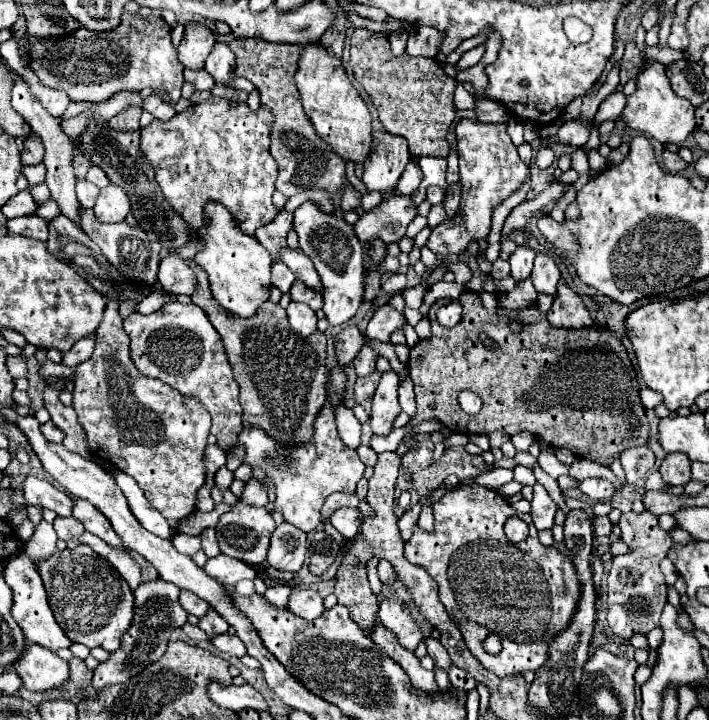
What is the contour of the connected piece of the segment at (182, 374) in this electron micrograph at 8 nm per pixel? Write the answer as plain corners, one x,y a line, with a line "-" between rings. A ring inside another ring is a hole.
171,301
149,315
131,313
123,327
131,339
131,357
139,371
147,377
161,379
183,395
197,397
213,417
211,433
217,437
217,445
223,449
231,447
231,443
235,443
235,435
243,429
239,385
233,379
233,369
223,349
221,335
215,331
205,311
195,303
183,305
179,301

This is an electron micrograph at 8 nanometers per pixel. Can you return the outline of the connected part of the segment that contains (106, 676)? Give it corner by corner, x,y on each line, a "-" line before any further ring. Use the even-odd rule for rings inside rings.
161,579
157,581
145,581
139,585
139,589
133,593
135,595
135,619
127,635
123,635
123,645
119,651
111,653
107,661
99,663
97,669
93,671
93,681
91,687
95,693
101,693
105,687
113,683
123,683
135,675
139,675
145,667
151,663
159,661
167,649
169,635
175,627
181,627
187,621
187,611
179,605
179,587
171,583
163,583

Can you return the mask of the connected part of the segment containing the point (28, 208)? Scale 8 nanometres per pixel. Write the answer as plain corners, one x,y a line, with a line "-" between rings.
29,189
25,191
19,191
15,197
11,197
3,207
1,207
1,213
7,217
7,219
13,219
13,217
23,217
23,215
33,215
37,209
35,201
31,199
31,193

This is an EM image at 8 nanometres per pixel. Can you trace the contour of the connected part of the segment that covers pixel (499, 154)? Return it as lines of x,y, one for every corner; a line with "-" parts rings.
461,119
457,129
457,153
459,153
459,183
461,183
461,203
453,217
447,217
435,229
427,247
435,255
461,255
473,241
489,237
493,209
511,197
529,177
529,167
517,155
517,147
507,135
507,125
503,123
473,123

